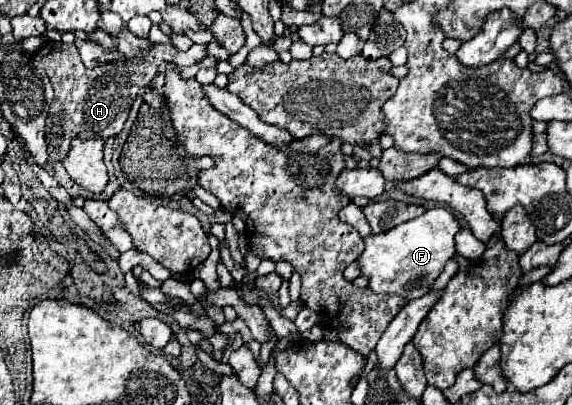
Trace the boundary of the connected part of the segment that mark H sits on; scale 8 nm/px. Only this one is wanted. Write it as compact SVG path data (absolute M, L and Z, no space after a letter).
M46 41L34 53L32 63L46 71L54 87L54 101L52 101L52 107L48 109L48 123L46 123L46 143L48 143L50 161L62 161L74 137L108 139L112 135L118 135L128 119L132 103L138 97L138 91L150 85L162 61L176 61L180 65L192 65L204 57L206 57L204 45L194 45L190 51L180 55L180 51L174 45L158 43L146 57L138 61L124 59L124 61L110 63L104 67L86 69L74 45Z

